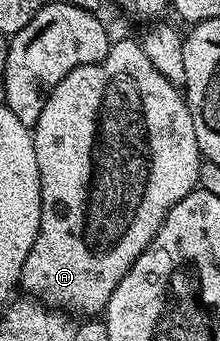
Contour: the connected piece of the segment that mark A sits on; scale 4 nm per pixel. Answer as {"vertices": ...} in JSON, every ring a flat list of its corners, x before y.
{"vertices":[[126,38,123,42,115,41,110,47,108,56,104,56,104,60,72,68,72,72,68,72,68,76,64,76,64,80,60,80,60,84,52,88,44,104,44,112,40,112,40,120,36,120,32,133,36,148,36,164,40,168,40,232,36,236,36,244,32,244,28,252,28,260,24,260,21,289,29,297,37,298,51,308,59,308,74,316,101,315,112,292,116,292,116,284,124,280,128,268,136,264,140,252,144,252,144,248,152,244,168,212,198,186,198,173,204,159,196,144,196,124,192,124,192,112,188,108,183,91,165,79,148,60,148,56,142,51,141,41,133,42,132,39]]}

